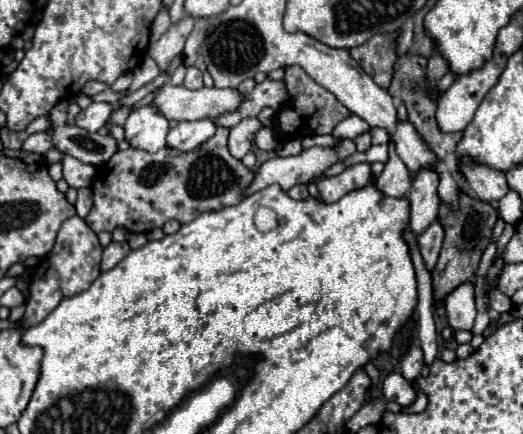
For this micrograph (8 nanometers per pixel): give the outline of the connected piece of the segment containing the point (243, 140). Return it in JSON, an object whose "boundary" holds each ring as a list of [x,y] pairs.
{"boundary":[[[258,118],[240,120],[240,124],[236,124],[236,128],[230,130],[230,138],[228,138],[230,154],[234,158],[244,158],[244,154],[252,148],[254,136],[260,128],[262,128],[262,122]]]}

